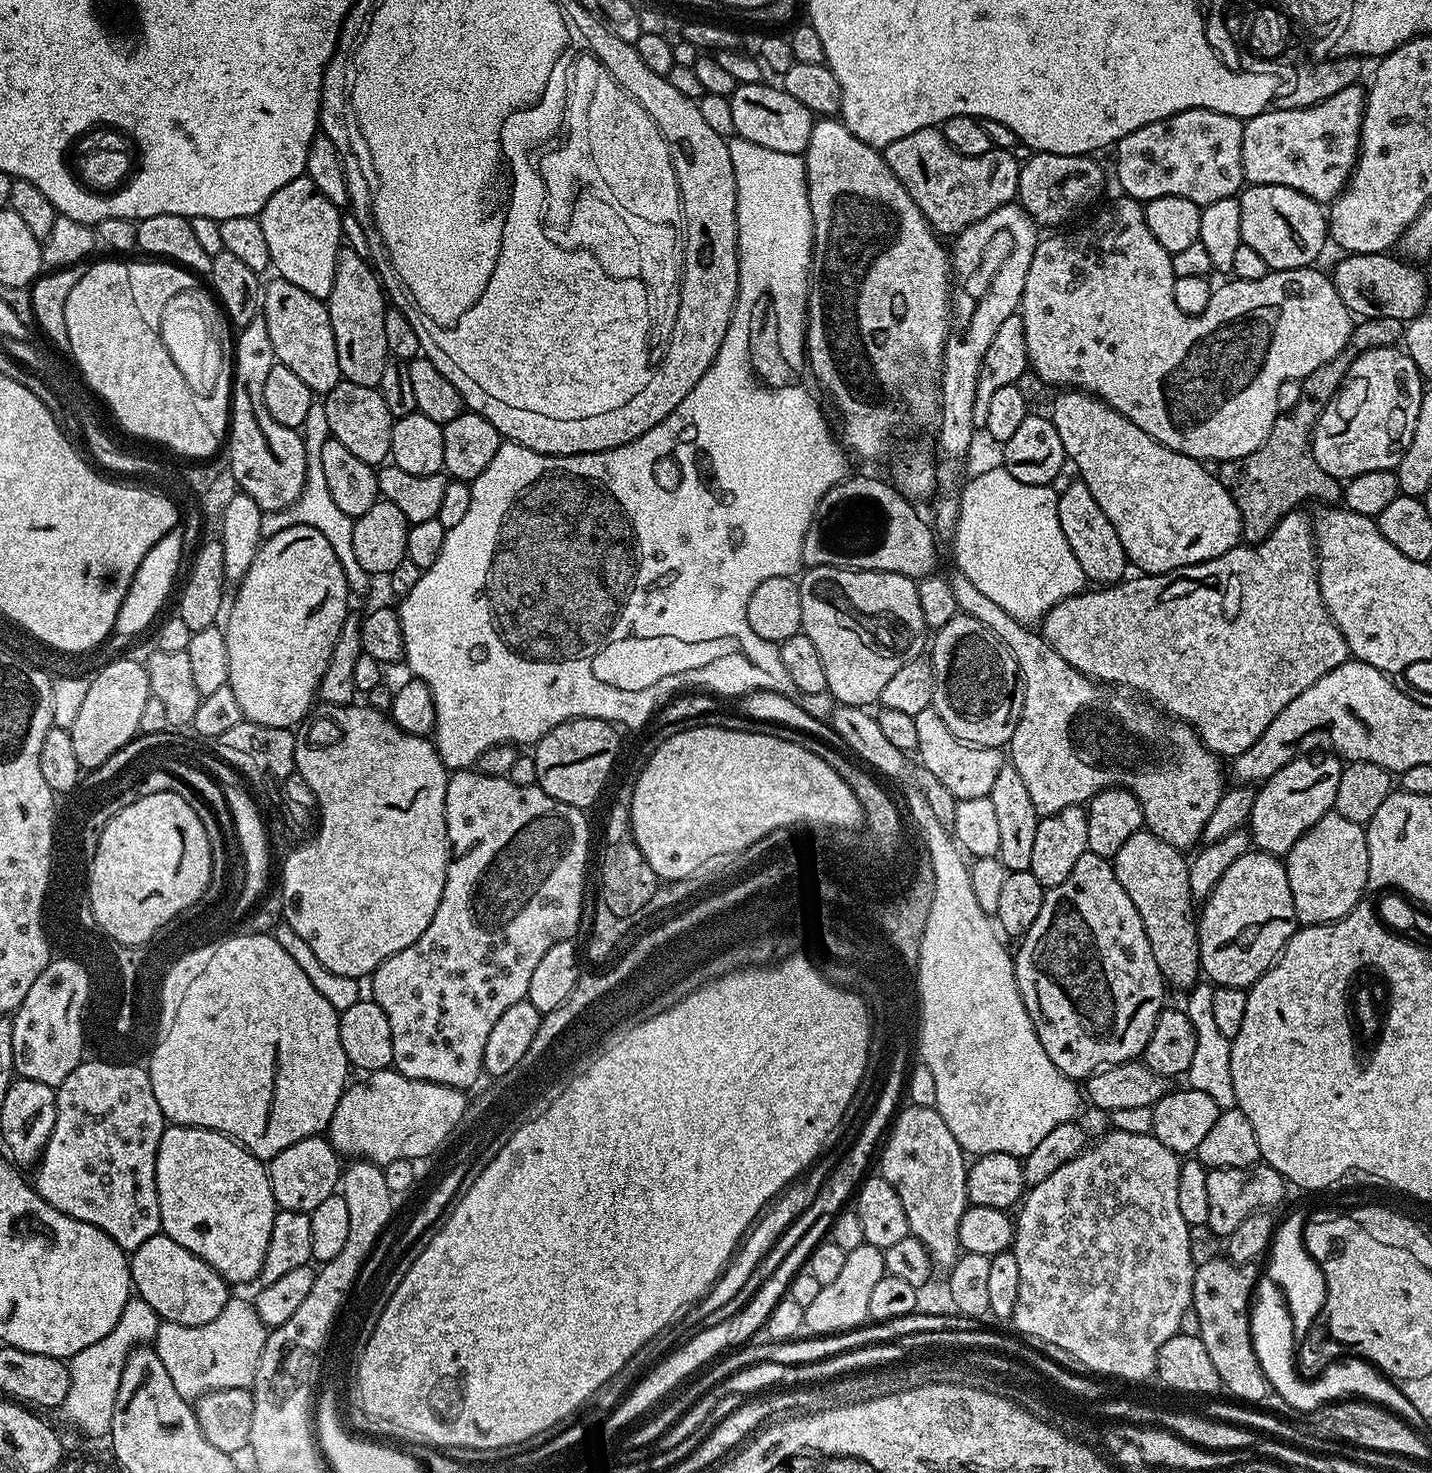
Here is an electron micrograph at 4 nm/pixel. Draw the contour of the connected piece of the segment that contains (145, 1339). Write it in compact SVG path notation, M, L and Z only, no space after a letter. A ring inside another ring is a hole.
M133 1295L122 1306L122 1318L114 1322L114 1330L106 1334L106 1338L98 1338L94 1346L86 1346L86 1350L78 1350L67 1361L70 1370L70 1392L62 1405L62 1413L70 1423L76 1424L80 1432L88 1436L107 1437L112 1430L114 1418L114 1402L118 1398L118 1382L122 1378L122 1366L126 1366L126 1358L134 1349L148 1346L156 1339L156 1331L162 1323L160 1316L141 1296Z

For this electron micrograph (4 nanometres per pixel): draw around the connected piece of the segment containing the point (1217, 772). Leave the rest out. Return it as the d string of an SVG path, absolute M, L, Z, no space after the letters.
M953 571L950 583L957 609L963 615L978 618L978 622L990 629L1016 659L1022 699L1018 704L1016 729L1010 741L1010 764L1018 770L1018 774L1022 774L1022 782L1026 790L1030 790L1030 802L1034 802L1037 817L1053 816L1075 804L1087 805L1093 796L1107 788L1125 788L1138 798L1147 831L1162 838L1162 842L1170 842L1170 846L1175 848L1195 849L1201 843L1207 819L1214 814L1214 806L1218 806L1226 791L1226 768L1220 765L1223 764L1221 757L1209 750L1200 741L1200 735L1184 721L1161 712L1143 699L1113 690L1109 685L1091 680L1086 674L1074 670L1074 666L1070 666L1058 650L1044 641L1035 627L1019 624L1006 614L1006 610L1002 610L1002 606L986 598L986 594L982 594L982 590L966 578L966 574Z

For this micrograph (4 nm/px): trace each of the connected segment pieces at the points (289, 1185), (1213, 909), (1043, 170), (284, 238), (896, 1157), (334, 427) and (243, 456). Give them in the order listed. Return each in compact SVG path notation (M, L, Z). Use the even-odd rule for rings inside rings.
M323 1135L302 1138L302 1142L286 1146L282 1154L267 1161L266 1167L277 1209L286 1212L312 1213L325 1198L334 1195L342 1180L341 1157Z
M1249 850L1227 868L1226 874L1218 878L1214 890L1203 901L1204 909L1198 912L1198 950L1201 973L1213 985L1234 986L1245 990L1251 988L1266 970L1276 963L1280 951L1288 945L1298 927L1294 910L1294 894L1290 894L1290 878L1285 861L1268 852Z
M1037 152L1021 165L1017 197L1021 207L1039 226L1059 227L1078 209L1088 205L1102 190L1104 174L1093 157Z
M306 174L294 178L294 182L286 182L282 190L274 190L258 219L266 234L266 246L270 246L275 275L286 282L294 282L294 286L306 290L306 294L327 301L342 247L341 217L341 209L334 207L330 198L326 198Z
M917 1104L901 1107L895 1113L894 1119L887 1129L878 1162L879 1158L879 1175L884 1177L886 1182L894 1188L898 1197L901 1198L903 1209L906 1210L909 1233L917 1236L923 1242L933 1265L937 1269L947 1270L951 1268L957 1256L961 1255L962 1252L958 1242L958 1222L962 1222L962 1214L970 1205L966 1194L966 1178L968 1177L966 1153L963 1148L958 1146L954 1134L950 1134L950 1126L946 1126L942 1114L938 1114L935 1108L927 1108Z
M341 379L334 390L326 393L322 403L326 410L326 422L330 422L331 439L342 442L342 446L346 446L350 454L362 458L362 462L367 464L380 466L389 459L394 419L386 408L379 388L358 386L354 382Z
M263 315L255 316L235 334L236 369L230 372L232 425L228 428L227 471L236 479L235 487L258 502L261 512L277 512L289 508L302 494L304 483L308 481L308 449L297 429L274 422L270 410L266 410L262 390L266 387L266 374L270 374L278 361L274 346L270 346Z

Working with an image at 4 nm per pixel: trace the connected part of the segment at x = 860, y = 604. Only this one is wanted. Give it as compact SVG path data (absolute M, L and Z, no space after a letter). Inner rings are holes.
M818 566L808 568L799 577L802 598L802 634L814 642L826 670L826 686L837 705L849 704L855 708L872 706L879 701L882 690L906 662L921 659L926 648L926 629L922 605L918 602L917 581L902 574L889 572L860 572L857 568Z

